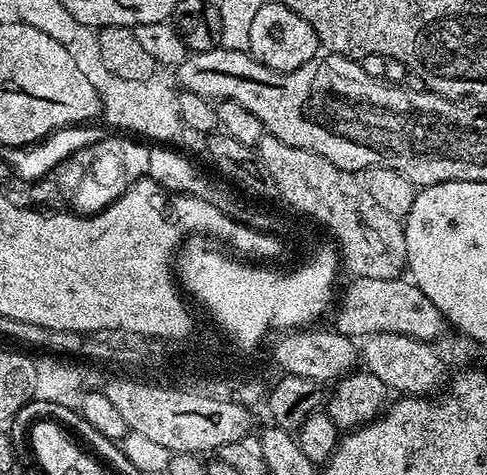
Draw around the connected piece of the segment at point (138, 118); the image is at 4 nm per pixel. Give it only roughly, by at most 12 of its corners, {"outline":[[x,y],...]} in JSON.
{"outline":[[98,33],[68,44],[103,119],[158,143],[183,126],[175,78],[127,81],[102,64]]}

